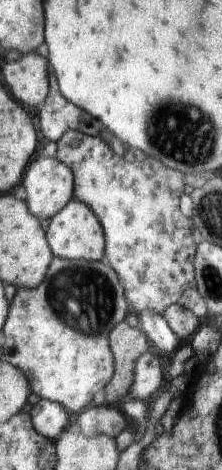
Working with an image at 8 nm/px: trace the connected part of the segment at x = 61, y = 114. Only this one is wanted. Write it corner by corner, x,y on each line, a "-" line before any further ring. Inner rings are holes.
49,68
49,94
45,99
45,104
39,107
39,124
49,142
59,142
59,138
67,130
76,130
83,134
102,138
107,141
103,134
104,125
85,110
75,106
61,94
58,82
55,82
55,74

